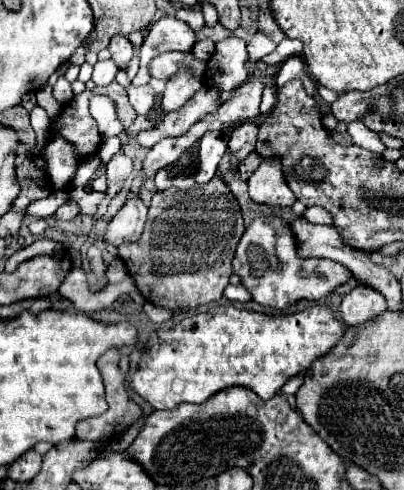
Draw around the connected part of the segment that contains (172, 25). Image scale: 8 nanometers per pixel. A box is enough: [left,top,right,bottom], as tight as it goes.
[131,17,195,85]

